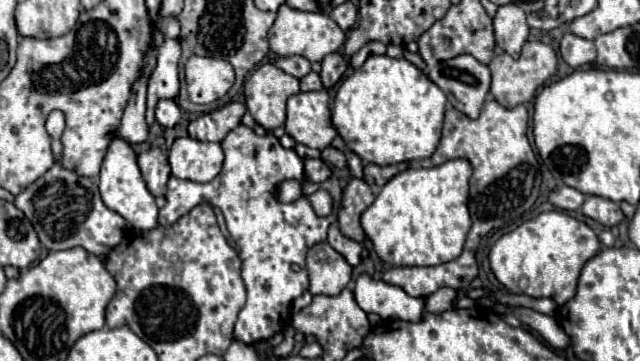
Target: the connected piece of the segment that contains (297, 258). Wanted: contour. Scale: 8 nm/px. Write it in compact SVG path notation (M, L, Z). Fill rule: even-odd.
M239 124L235 130L231 130L225 140L221 142L223 152L225 152L225 162L223 170L207 184L199 182L187 182L171 176L167 184L167 204L159 210L159 226L171 226L175 224L181 216L191 212L197 204L211 204L217 206L223 216L225 216L226 227L229 231L228 242L233 246L238 254L241 254L241 276L247 288L247 302L239 312L239 320L235 322L235 340L241 340L245 344L269 340L277 332L283 332L287 324L291 324L291 302L299 298L307 288L309 288L309 278L307 278L307 252L315 244L323 244L327 240L327 228L337 220L337 208L341 202L341 184L337 176L331 176L329 180L321 184L312 183L305 180L304 177L304 160L297 156L295 150L285 150L279 140L273 134L257 136L251 128ZM285 180L299 180L302 184L303 196L291 204L285 204L277 198L277 188ZM317 190L327 190L333 198L333 212L325 218L319 218L309 202L309 196Z

